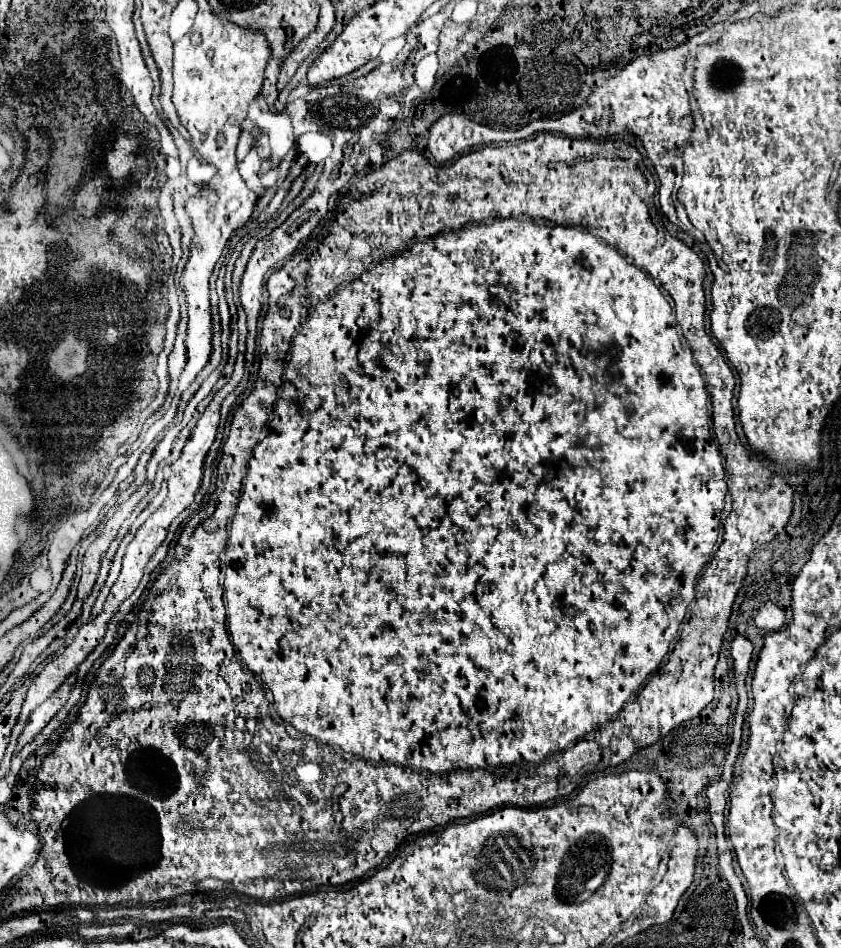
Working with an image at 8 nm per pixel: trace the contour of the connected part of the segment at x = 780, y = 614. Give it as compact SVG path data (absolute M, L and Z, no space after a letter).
M764 602L764 604L760 604L754 622L756 622L758 628L764 628L768 632L780 630L786 622L786 612L782 608L778 608L776 604L772 604L772 602Z

